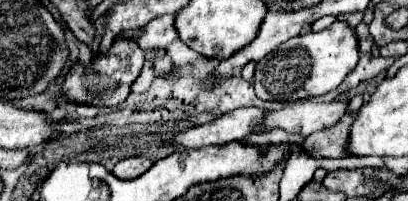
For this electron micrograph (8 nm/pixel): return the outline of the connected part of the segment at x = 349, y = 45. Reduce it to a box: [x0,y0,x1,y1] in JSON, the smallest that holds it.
[253,21,359,101]

